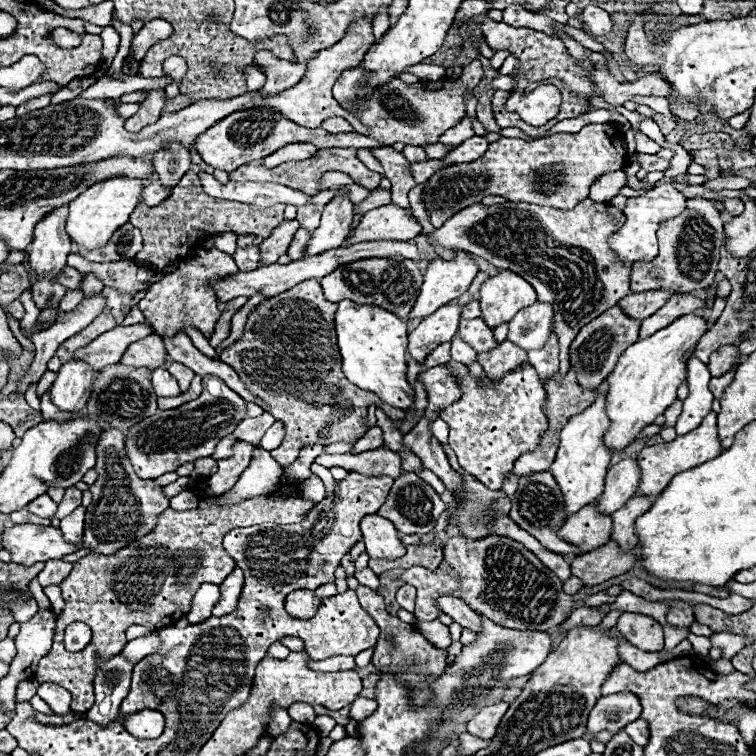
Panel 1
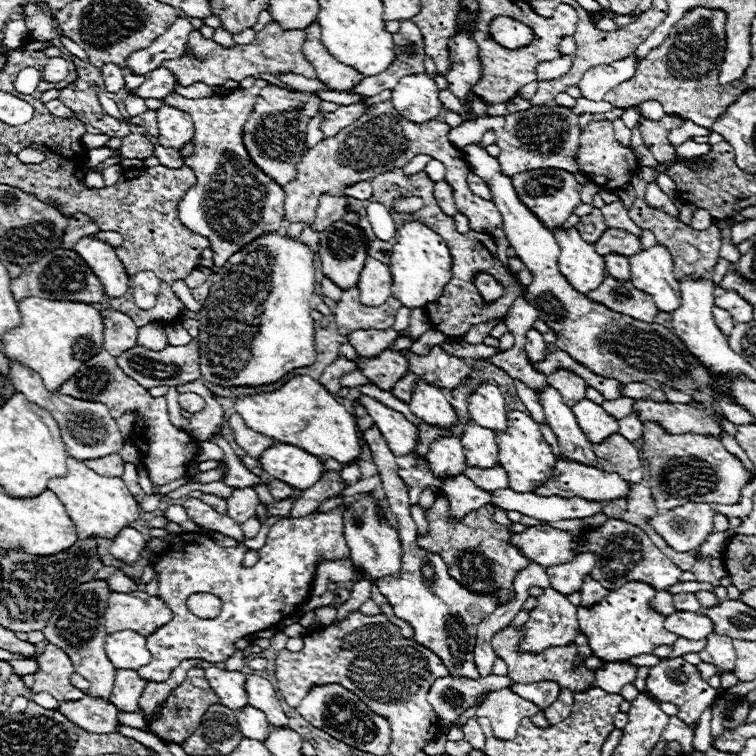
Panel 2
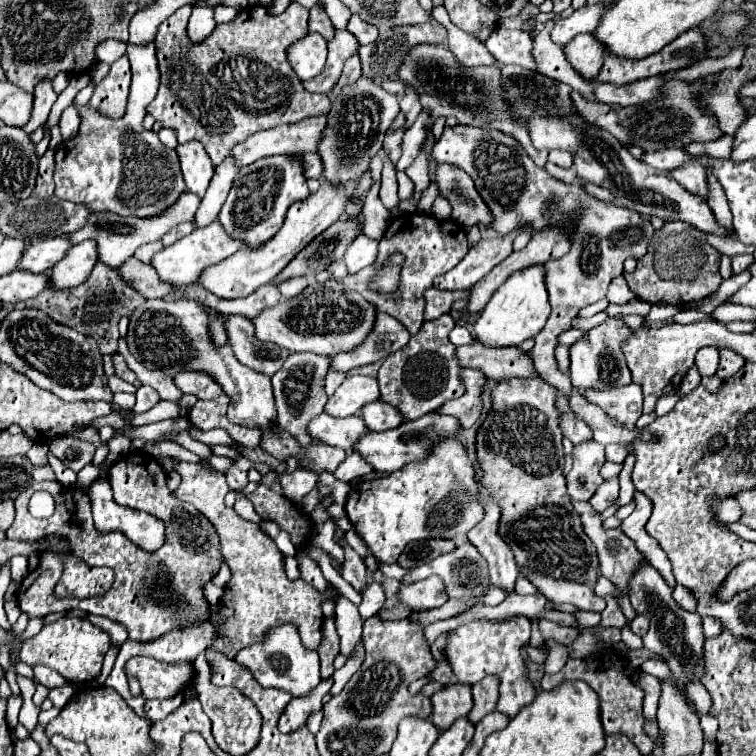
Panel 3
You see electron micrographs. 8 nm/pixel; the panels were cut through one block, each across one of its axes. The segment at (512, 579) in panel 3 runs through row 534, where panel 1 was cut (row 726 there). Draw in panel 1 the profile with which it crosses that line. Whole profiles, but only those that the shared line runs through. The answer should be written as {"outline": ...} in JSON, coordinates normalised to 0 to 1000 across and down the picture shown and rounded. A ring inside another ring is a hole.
{"outline":[[[661,929],[653,934],[643,934],[638,937],[622,955],[619,955],[619,968],[632,974],[632,976],[653,976],[661,960],[661,952],[667,947],[667,942],[672,939],[672,929]]]}

